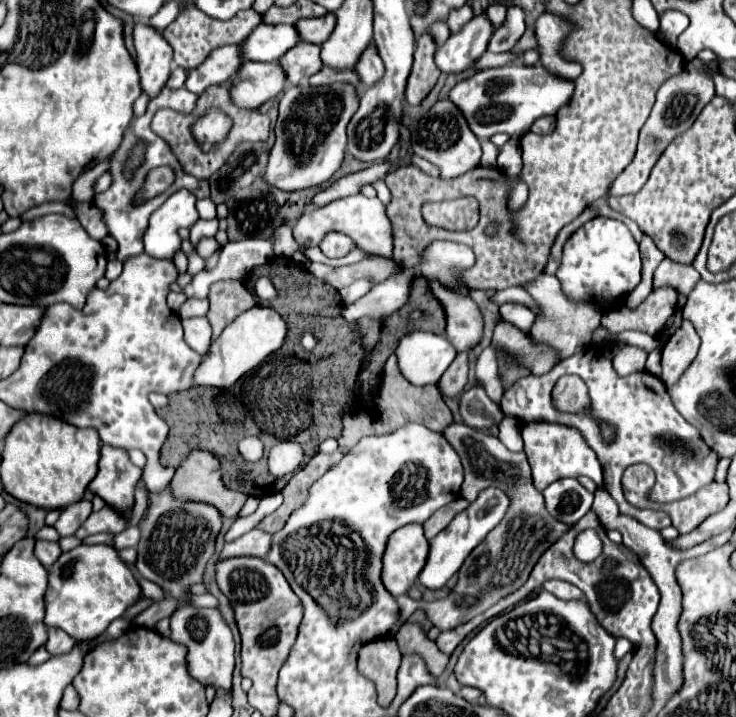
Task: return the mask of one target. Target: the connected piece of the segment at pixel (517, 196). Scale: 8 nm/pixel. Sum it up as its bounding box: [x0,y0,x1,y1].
[510,181,528,209]

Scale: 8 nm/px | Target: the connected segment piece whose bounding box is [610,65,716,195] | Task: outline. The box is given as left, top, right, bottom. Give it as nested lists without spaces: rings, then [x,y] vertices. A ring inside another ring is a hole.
[[[684,65],[684,71],[666,81],[656,95],[656,103],[654,109],[648,117],[648,121],[644,123],[642,131],[640,131],[640,141],[638,141],[638,151],[636,157],[632,159],[632,163],[614,179],[612,187],[610,187],[610,195],[634,195],[642,189],[642,185],[648,181],[648,175],[654,167],[654,163],[658,161],[658,157],[664,153],[664,149],[670,145],[670,141],[674,137],[678,137],[680,133],[684,133],[698,117],[698,113],[708,105],[708,101],[712,101],[712,97],[716,95],[714,91],[714,81],[712,75],[696,69],[694,65]],[[676,99],[676,101],[670,101]]]

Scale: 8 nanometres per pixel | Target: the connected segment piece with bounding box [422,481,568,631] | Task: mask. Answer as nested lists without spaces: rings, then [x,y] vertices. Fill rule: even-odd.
[[[498,483],[498,487],[508,495],[512,495],[514,491],[512,505],[504,515],[504,521],[500,521],[500,525],[496,525],[496,529],[488,533],[482,545],[468,555],[462,569],[458,571],[458,583],[454,585],[450,595],[432,603],[422,603],[428,621],[440,631],[448,631],[470,621],[472,617],[484,613],[496,601],[500,601],[500,597],[514,593],[520,585],[526,583],[540,555],[568,529],[568,525],[556,521],[550,513],[546,513],[544,497],[532,483]]]

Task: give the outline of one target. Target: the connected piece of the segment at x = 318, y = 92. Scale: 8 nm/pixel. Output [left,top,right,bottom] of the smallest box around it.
[264,81,360,191]

